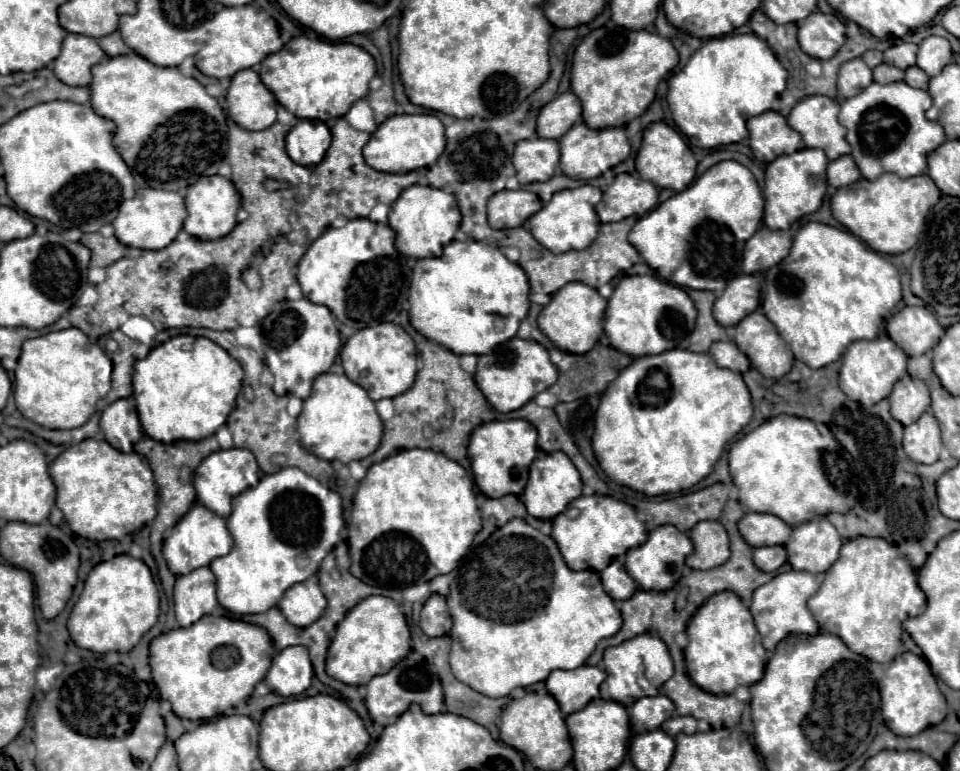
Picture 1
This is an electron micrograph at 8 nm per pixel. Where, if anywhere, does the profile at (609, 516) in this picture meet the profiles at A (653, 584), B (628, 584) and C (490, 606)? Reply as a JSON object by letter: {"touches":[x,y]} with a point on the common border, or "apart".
{"A":{"touches":[640,544]},"B":{"touches":[610,562]},"C":{"touches":[565,561]}}

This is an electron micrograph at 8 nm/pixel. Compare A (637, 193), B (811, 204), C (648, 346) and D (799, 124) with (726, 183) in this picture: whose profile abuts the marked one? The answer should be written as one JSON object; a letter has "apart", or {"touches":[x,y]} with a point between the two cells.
{"A":{"touches":[648,212]},"B":{"touches":[762,206]},"C":{"touches":[669,281]},"D":"apart"}

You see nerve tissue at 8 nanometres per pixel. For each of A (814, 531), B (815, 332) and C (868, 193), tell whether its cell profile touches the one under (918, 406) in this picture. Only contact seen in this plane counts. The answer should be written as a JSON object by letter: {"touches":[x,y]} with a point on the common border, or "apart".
{"A":"apart","B":"apart","C":"apart"}

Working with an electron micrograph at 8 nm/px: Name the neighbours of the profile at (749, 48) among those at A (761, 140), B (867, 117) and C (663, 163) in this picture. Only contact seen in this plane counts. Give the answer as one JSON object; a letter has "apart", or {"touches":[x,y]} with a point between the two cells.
{"A":{"touches":[752,116]},"B":"apart","C":{"touches":[682,135]}}

